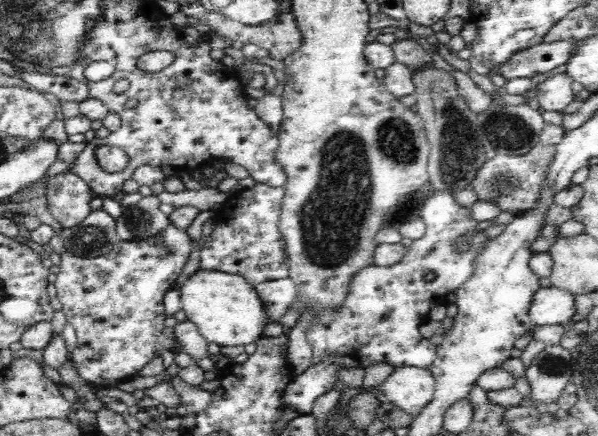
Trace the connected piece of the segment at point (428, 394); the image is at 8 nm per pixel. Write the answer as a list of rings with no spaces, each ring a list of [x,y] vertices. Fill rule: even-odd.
[[[417,365],[394,368],[383,384],[379,385],[384,400],[391,401],[413,417],[429,404],[435,388],[433,373]]]

